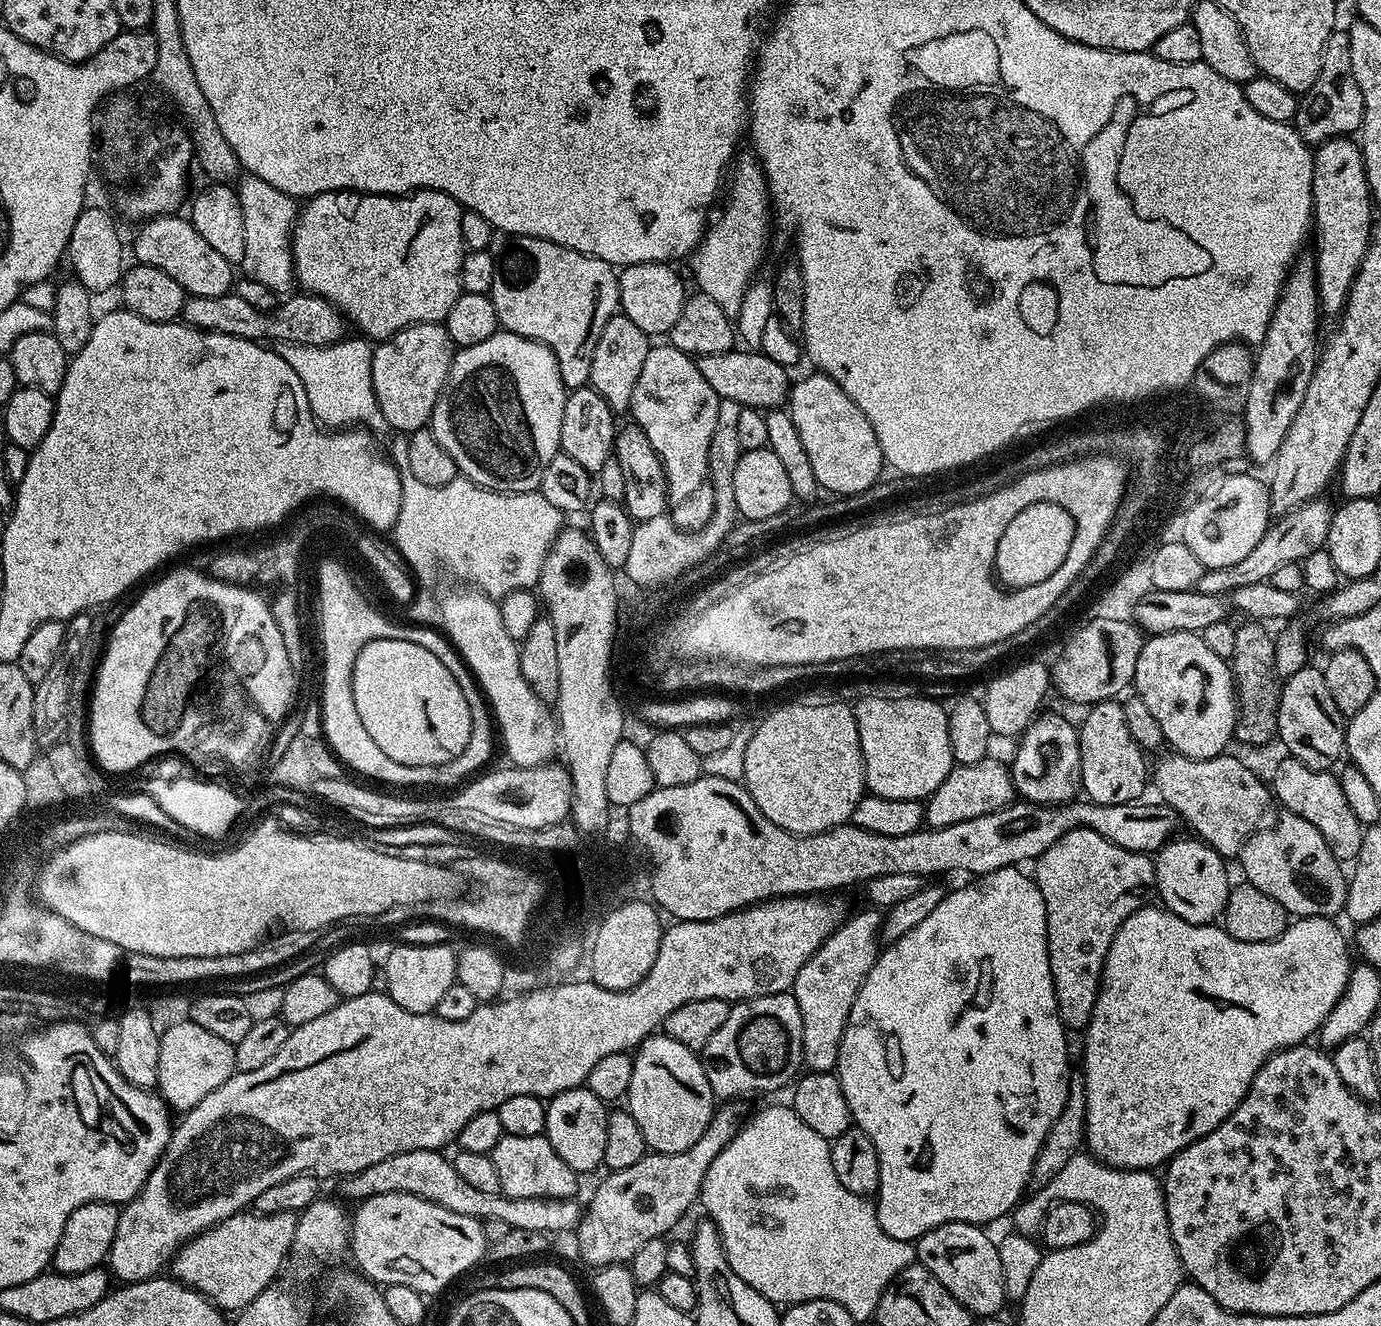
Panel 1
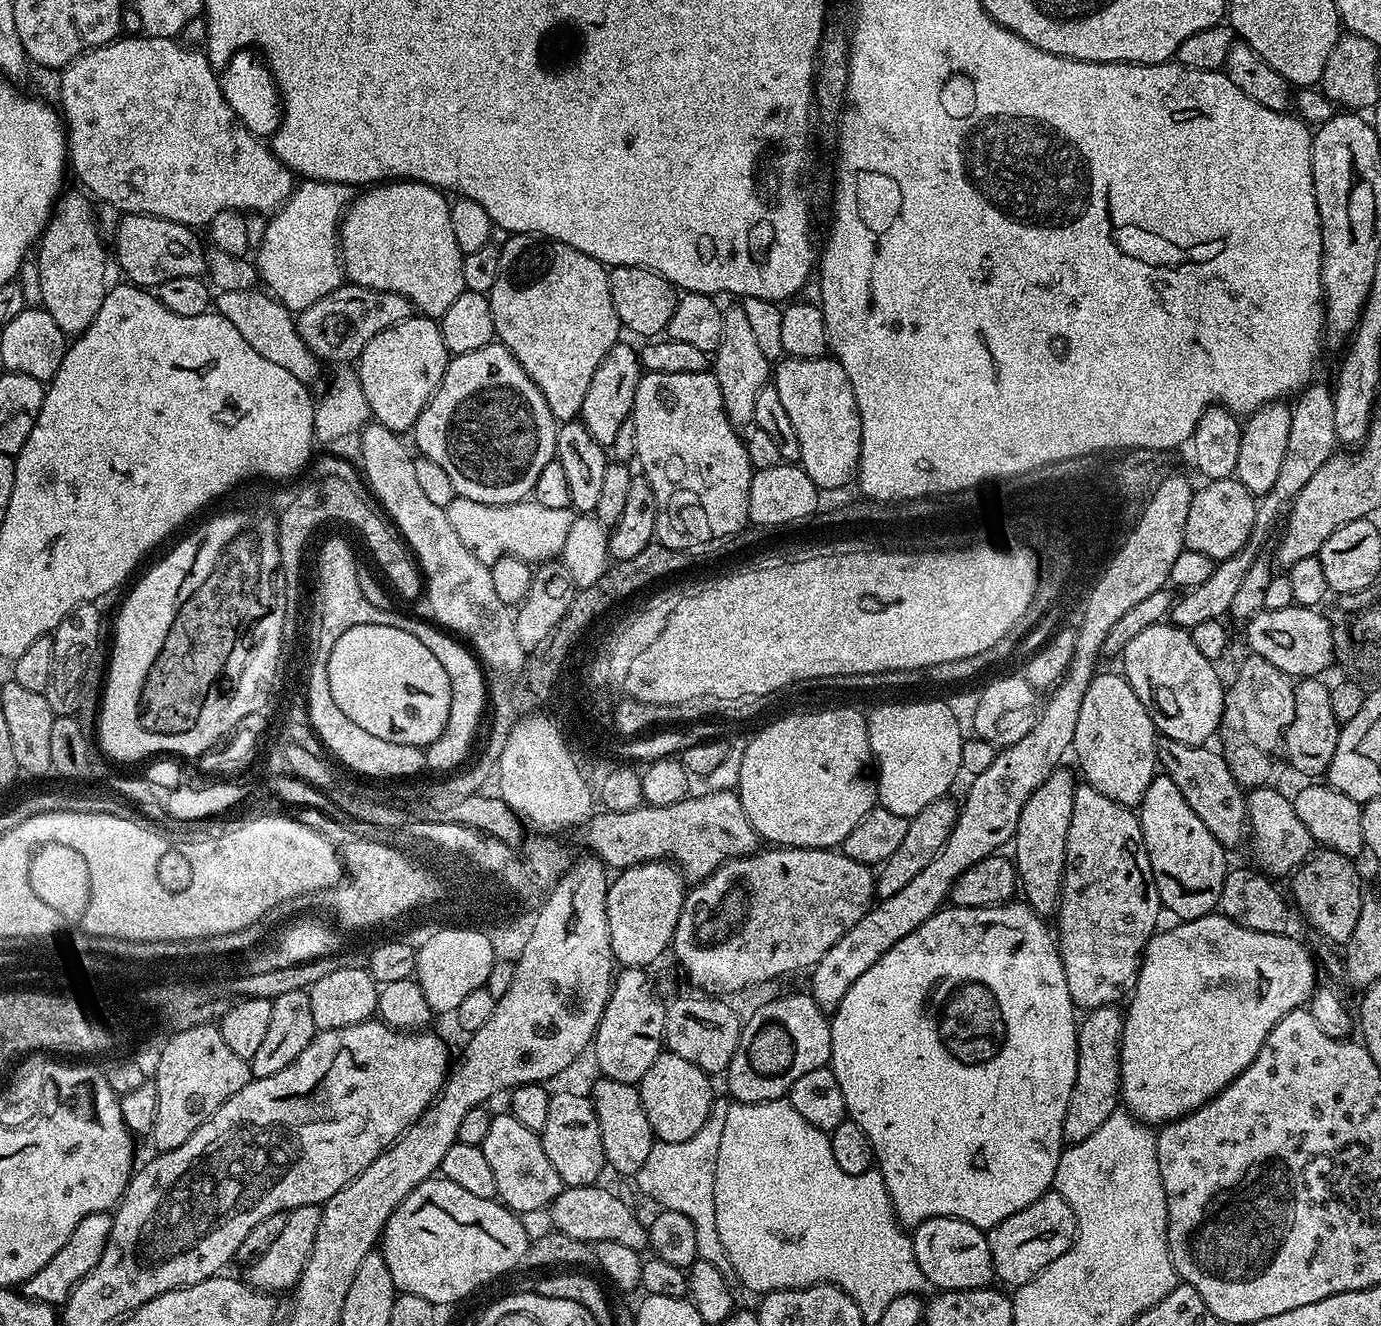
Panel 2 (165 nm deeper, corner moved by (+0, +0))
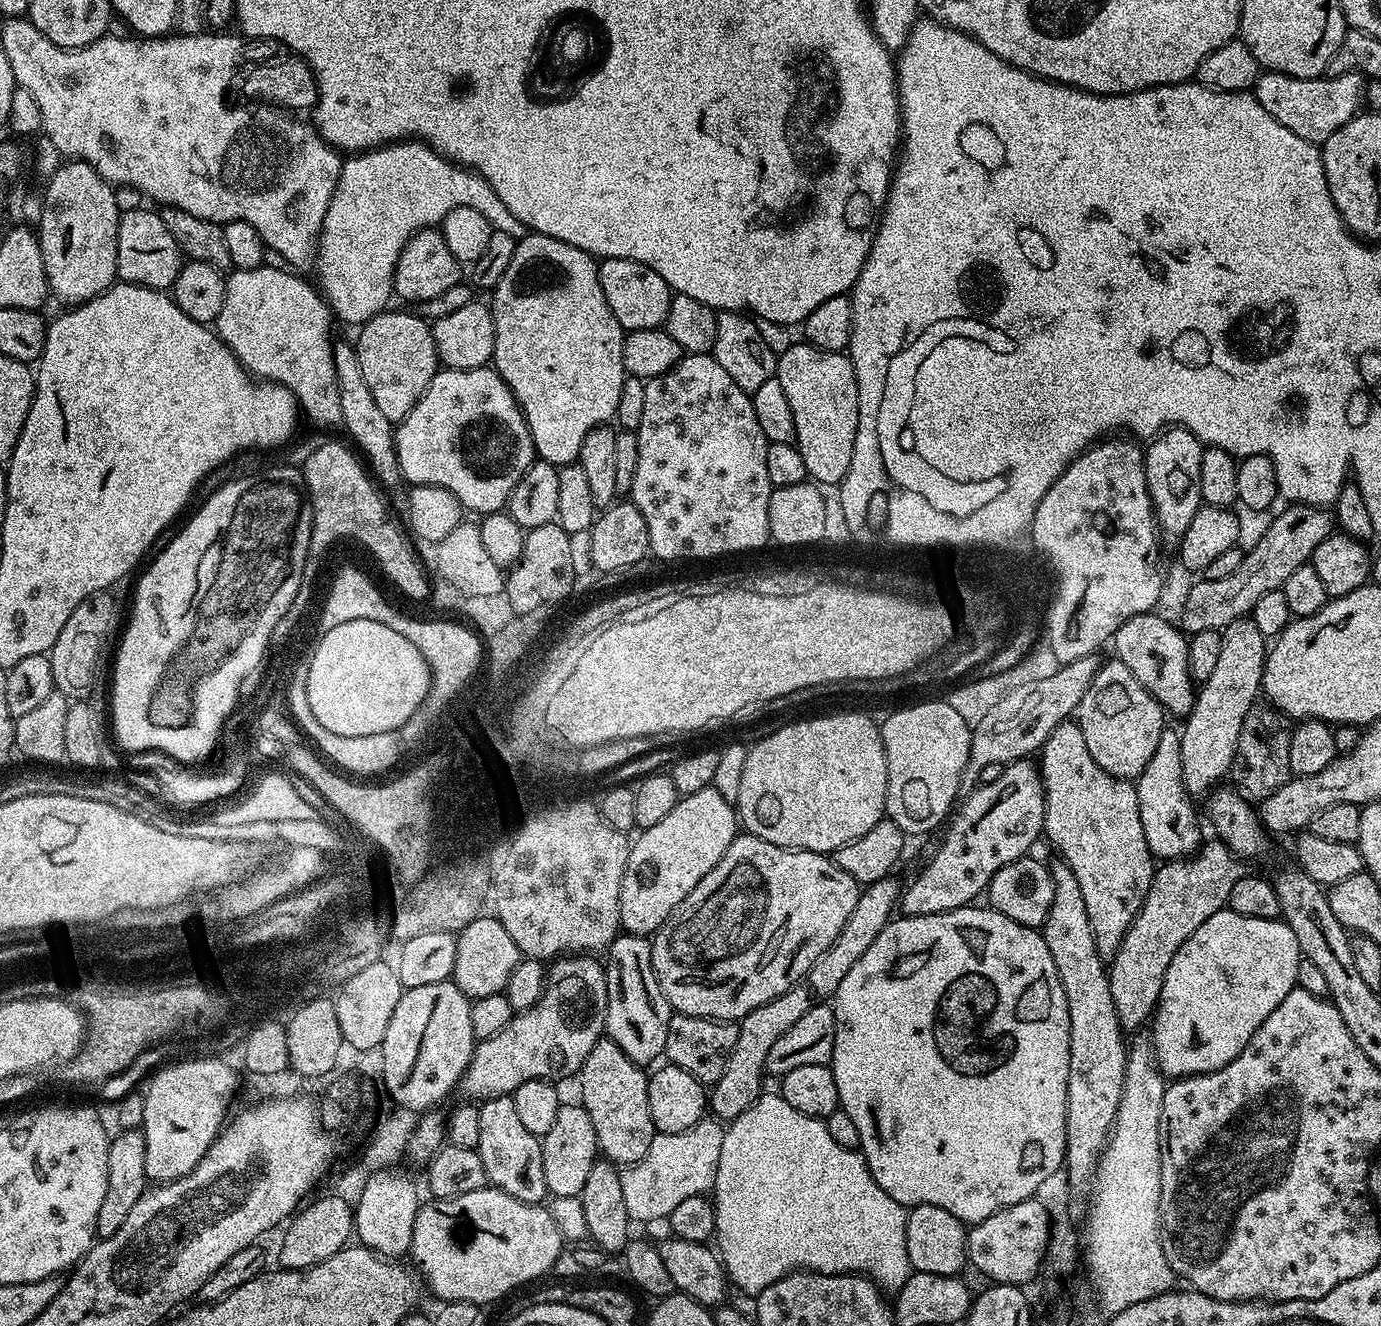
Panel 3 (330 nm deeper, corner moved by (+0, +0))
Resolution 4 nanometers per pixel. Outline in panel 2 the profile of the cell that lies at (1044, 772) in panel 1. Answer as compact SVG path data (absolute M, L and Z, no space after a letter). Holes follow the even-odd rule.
M1061 766L1030 794L1026 806L1022 806L1022 818L1018 818L1014 845L1016 844L1016 856L1014 863L1018 877L1019 887L1022 889L1023 899L1028 907L1037 912L1039 916L1051 917L1060 906L1060 887L1064 881L1064 863L1066 862L1066 834L1070 830L1070 818L1074 810L1074 794L1076 793L1077 777L1072 777L1072 772L1067 766Z

